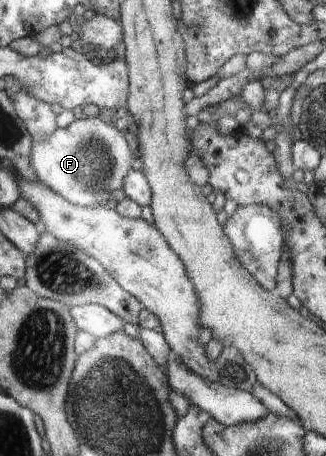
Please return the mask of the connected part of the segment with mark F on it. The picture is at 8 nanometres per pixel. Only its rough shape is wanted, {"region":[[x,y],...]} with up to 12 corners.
{"region":[[101,117],[34,142],[39,180],[81,207],[125,187],[139,156]]}

